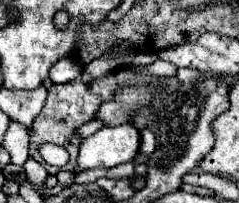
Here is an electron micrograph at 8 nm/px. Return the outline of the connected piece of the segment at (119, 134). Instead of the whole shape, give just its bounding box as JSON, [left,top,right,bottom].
[78,122,140,168]

